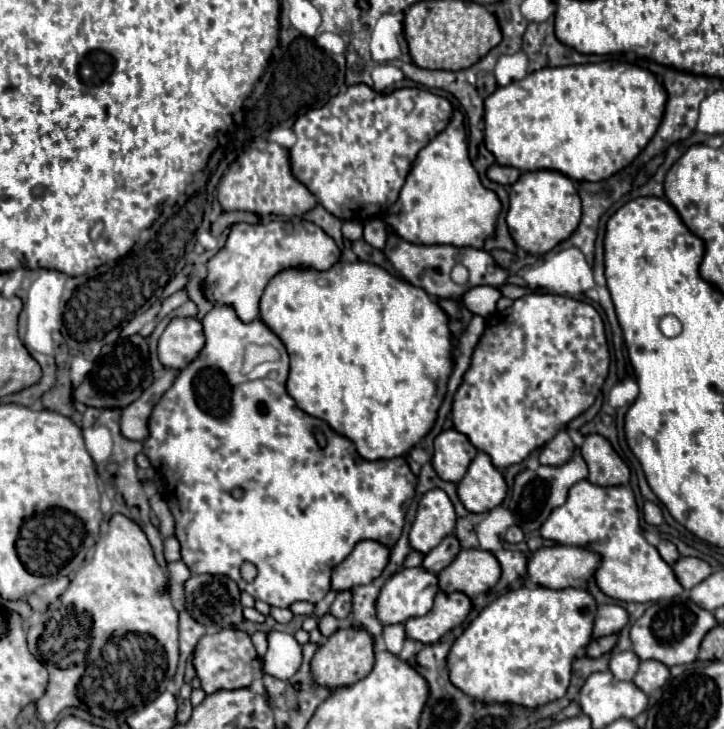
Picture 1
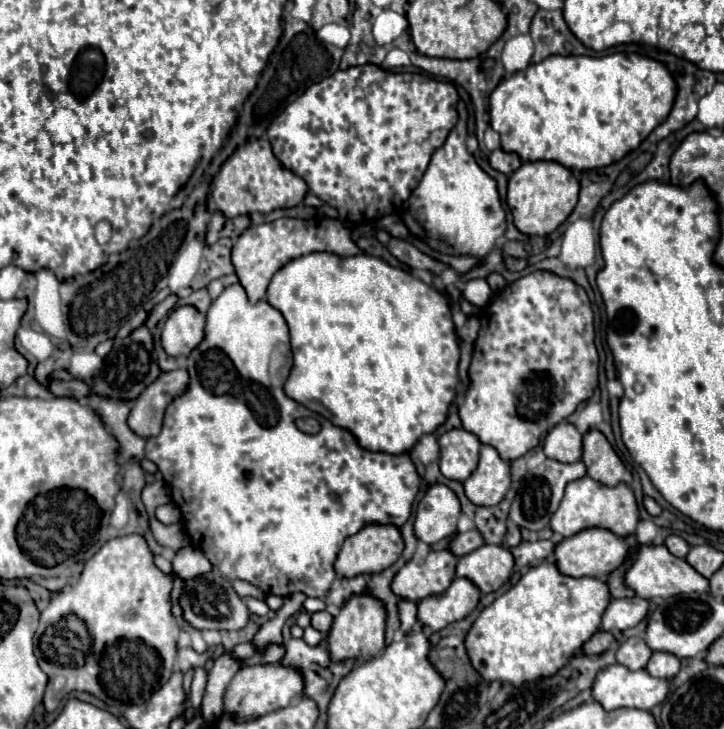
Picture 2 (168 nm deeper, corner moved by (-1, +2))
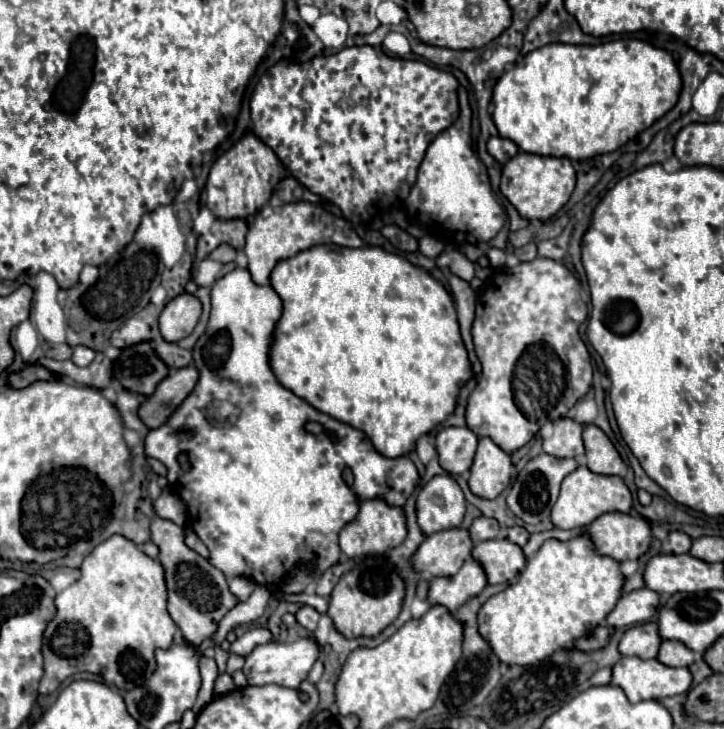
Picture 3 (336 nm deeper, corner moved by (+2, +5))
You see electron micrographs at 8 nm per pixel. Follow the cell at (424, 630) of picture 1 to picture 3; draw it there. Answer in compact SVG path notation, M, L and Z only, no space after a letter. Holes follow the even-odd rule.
M469 558L455 576L439 576L431 582L429 602L449 608L451 614L457 612L469 598L477 596L487 586L487 576L483 566Z

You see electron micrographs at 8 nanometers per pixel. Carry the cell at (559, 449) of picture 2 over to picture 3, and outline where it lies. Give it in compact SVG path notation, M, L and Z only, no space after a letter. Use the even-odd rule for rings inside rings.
M559 418L553 426L553 436L543 440L543 450L557 458L575 458L583 462L585 448L581 440L583 426L571 418Z

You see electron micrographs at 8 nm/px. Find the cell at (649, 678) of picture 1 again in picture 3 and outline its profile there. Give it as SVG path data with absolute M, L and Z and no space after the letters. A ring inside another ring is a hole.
M665 640L661 644L659 662L663 662L665 666L691 666L693 664L693 652L689 648L685 648L685 644L681 644L679 640Z

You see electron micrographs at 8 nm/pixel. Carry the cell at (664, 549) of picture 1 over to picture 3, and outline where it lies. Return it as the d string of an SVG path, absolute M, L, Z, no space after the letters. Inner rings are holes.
M673 530L669 536L663 540L663 552L665 554L685 554L691 548L691 538L685 532Z

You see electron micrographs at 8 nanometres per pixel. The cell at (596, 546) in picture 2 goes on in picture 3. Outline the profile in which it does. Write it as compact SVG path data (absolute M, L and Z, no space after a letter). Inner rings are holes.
M623 512L599 516L589 528L585 528L585 532L593 538L599 554L611 556L619 562L637 560L653 542L651 522Z

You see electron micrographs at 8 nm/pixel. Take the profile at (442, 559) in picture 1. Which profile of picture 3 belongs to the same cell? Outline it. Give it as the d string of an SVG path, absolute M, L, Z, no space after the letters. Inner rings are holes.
M479 516L479 518L471 524L469 532L471 532L473 542L491 540L491 538L497 538L497 536L503 534L501 526L499 526L499 534L497 534L497 520L495 520L495 518L487 518L487 516Z

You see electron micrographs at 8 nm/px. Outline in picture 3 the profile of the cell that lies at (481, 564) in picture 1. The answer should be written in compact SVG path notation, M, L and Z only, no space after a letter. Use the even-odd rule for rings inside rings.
M507 538L485 540L473 548L473 558L485 568L489 584L503 584L513 580L525 568L525 554L521 546Z

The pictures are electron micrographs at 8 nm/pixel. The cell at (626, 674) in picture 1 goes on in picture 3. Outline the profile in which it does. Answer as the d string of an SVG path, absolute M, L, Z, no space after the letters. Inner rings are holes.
M655 622L633 626L625 632L623 640L619 642L619 652L623 656L639 656L643 660L655 658L661 646L661 634L657 632Z

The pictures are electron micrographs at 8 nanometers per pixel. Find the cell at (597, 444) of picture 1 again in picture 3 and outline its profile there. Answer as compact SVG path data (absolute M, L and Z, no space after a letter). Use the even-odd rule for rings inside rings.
M595 424L583 426L583 442L585 442L587 466L591 472L621 476L621 478L627 474L625 462L621 460L619 452L599 426Z

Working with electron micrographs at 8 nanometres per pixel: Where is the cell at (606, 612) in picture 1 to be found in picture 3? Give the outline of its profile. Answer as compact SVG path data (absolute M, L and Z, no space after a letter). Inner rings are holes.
M639 588L619 598L615 610L607 616L607 624L613 628L621 628L647 622L657 614L657 608L659 608L659 594L649 588Z

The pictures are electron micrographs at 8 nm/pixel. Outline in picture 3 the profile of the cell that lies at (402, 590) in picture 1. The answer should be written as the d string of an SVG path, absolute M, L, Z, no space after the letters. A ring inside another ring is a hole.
M447 528L425 538L413 556L413 566L417 572L427 570L433 576L453 576L471 558L473 546L467 528Z

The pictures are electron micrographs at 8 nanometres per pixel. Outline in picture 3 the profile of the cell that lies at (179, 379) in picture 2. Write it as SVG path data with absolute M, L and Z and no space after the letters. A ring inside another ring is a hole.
M193 364L179 370L171 370L169 376L157 386L155 394L141 404L139 418L149 428L159 428L161 424L165 424L165 420L169 420L175 408L193 392L197 380L199 372Z

